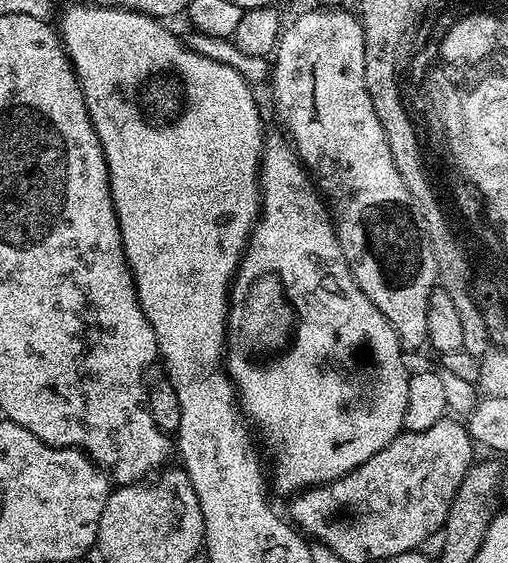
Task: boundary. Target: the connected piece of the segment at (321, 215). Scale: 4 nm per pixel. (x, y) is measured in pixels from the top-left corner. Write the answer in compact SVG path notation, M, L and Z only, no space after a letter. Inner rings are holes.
M287 141L272 142L265 145L260 156L260 216L252 227L252 235L248 237L248 246L236 268L236 276L232 279L230 297L228 299L228 325L226 327L226 373L238 395L238 405L243 417L253 427L260 429L266 445L272 449L272 470L270 466L270 482L276 485L280 494L295 496L311 487L324 486L327 482L346 476L354 468L366 464L370 456L382 452L386 444L390 444L404 430L406 416L406 400L408 399L408 379L410 369L404 363L405 355L400 349L400 341L396 338L394 328L370 304L366 292L358 288L350 268L346 264L346 256L338 244L336 230L332 227L332 216L327 205L318 193L309 173L296 157L296 151Z

